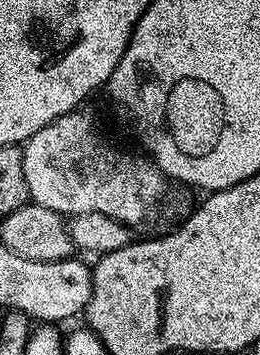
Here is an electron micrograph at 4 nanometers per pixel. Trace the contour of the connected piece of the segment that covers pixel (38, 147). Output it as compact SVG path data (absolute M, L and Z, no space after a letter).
M86 109L69 111L64 117L56 117L52 125L44 125L40 133L32 133L30 140L21 144L24 161L24 181L28 181L28 193L33 202L44 209L52 209L63 217L80 213L104 213L131 229L137 229L150 215L154 202L162 195L164 176L145 154L133 155L122 147L113 147L98 132L92 116Z

